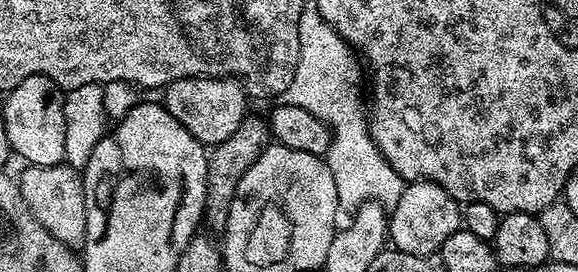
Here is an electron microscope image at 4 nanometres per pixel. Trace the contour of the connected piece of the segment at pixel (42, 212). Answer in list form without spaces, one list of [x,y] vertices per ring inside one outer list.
[[[66,162],[53,166],[37,166],[32,164],[24,167],[24,172],[17,176],[21,190],[21,198],[25,198],[25,206],[65,246],[76,250],[82,249],[85,230],[85,190],[80,169],[70,168]]]

